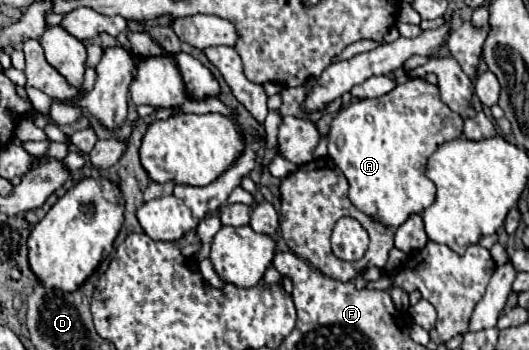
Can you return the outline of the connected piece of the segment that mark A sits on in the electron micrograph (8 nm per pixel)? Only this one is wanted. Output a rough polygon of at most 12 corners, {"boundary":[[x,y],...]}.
{"boundary":[[425,78],[341,108],[329,158],[349,200],[399,228],[463,120]]}

